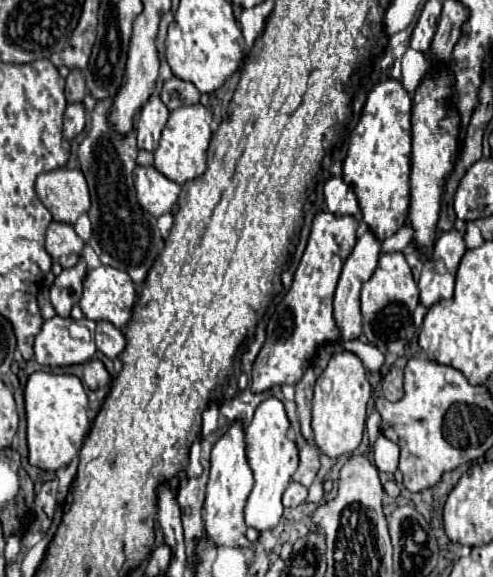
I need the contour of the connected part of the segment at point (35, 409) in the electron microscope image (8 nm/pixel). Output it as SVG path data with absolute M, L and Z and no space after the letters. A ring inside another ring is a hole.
M36 371L28 377L26 389L26 439L28 459L44 471L56 471L68 465L80 451L88 421L88 397L76 375L56 375L50 371Z

